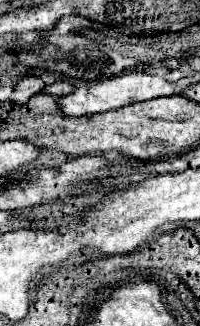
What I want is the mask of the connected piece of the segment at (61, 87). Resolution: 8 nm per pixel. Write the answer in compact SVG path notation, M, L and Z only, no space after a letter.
M54 82L54 84L50 84L50 86L46 86L46 88L44 88L44 92L46 92L46 94L50 94L50 96L54 96L54 98L64 96L64 94L68 94L70 90L72 90L72 86L70 86L70 84L66 84L66 82Z

